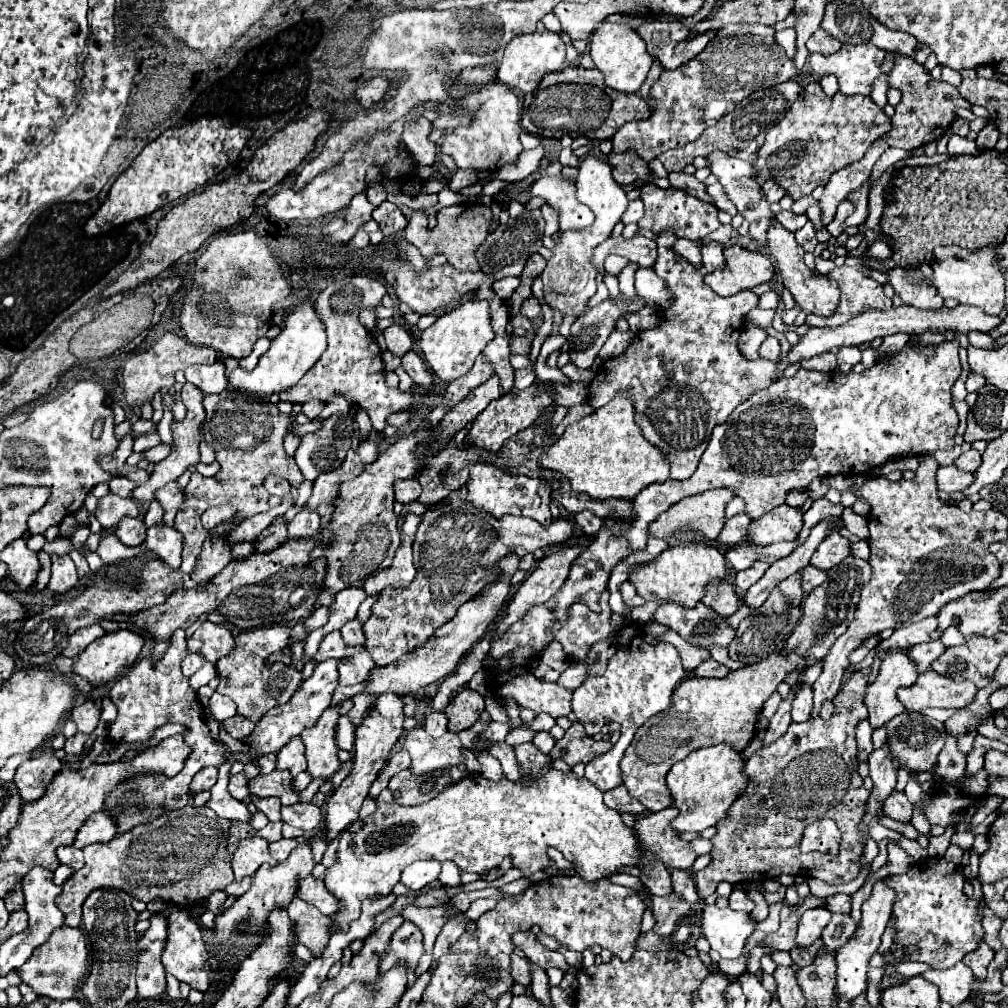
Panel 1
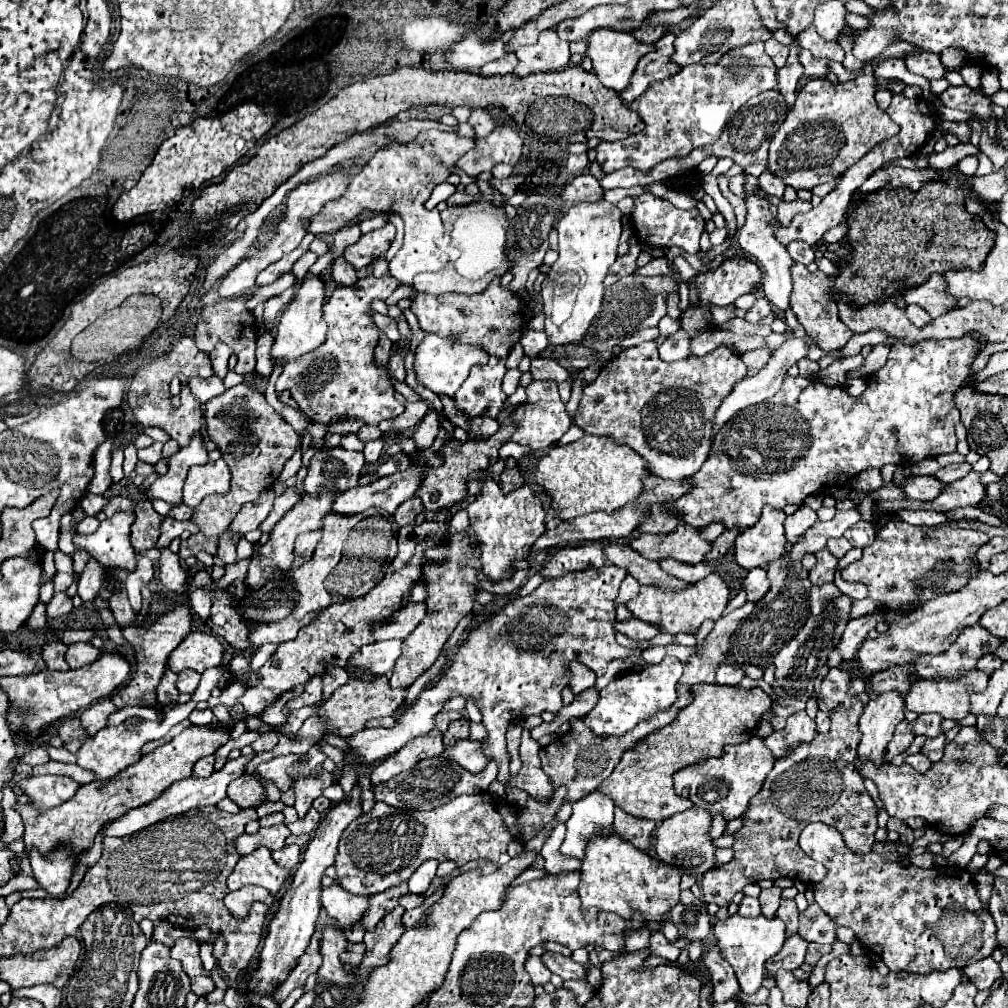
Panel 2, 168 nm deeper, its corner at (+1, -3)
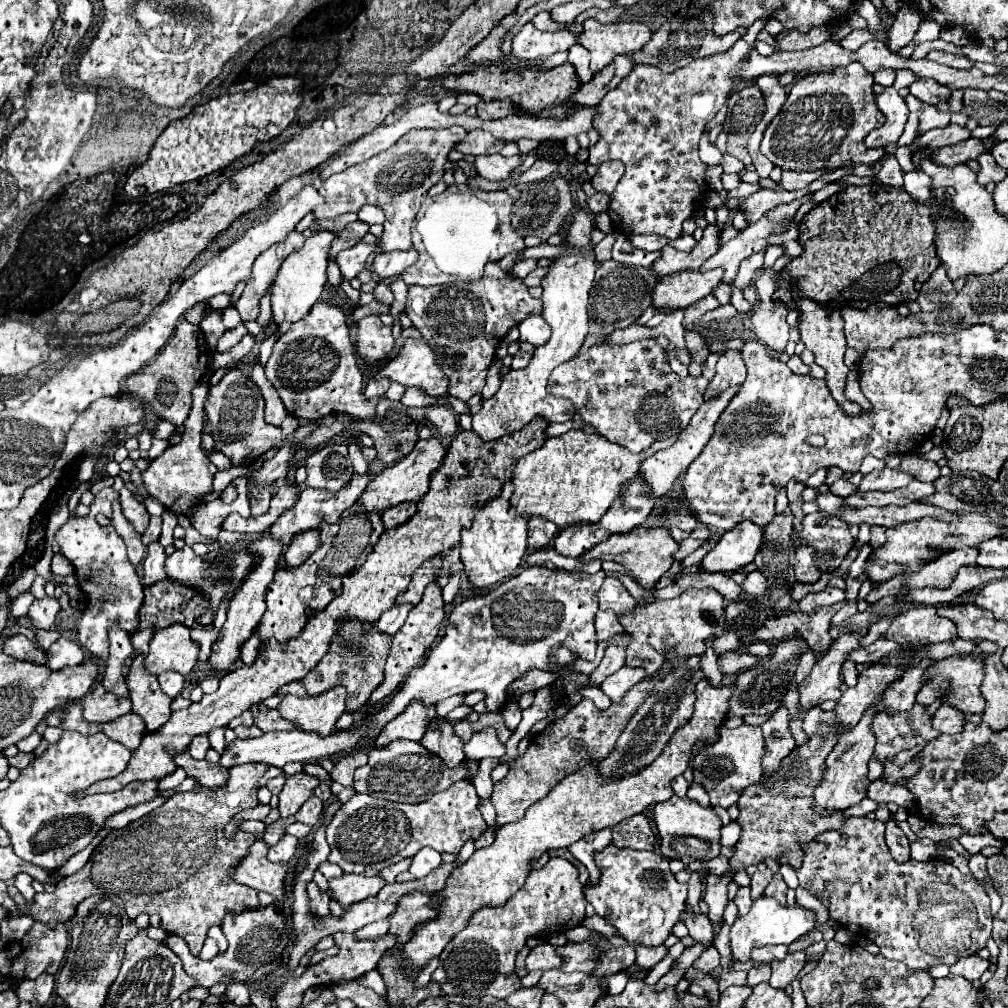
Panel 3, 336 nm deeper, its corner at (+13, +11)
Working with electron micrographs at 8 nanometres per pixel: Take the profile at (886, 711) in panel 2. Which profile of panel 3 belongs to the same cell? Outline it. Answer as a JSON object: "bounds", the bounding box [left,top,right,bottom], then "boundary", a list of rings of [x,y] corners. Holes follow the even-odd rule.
{"bounds":[813,712,875,812],"boundary":[[[867,712],[867,716],[863,716],[863,720],[853,728],[847,730],[845,734],[841,734],[841,740],[837,742],[837,746],[833,748],[833,752],[827,756],[827,770],[823,774],[821,784],[815,788],[813,792],[813,810],[815,812],[839,812],[839,810],[847,810],[849,806],[859,804],[865,796],[867,796],[867,764],[871,760],[871,752],[875,748],[875,736],[871,732],[871,718],[875,718],[875,712]]]}

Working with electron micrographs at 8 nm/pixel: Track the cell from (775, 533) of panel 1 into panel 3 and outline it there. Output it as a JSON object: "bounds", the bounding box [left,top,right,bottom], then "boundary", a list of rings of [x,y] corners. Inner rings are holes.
{"bounds":[701,522,763,574],"boundary":[[[743,522],[743,524],[737,524],[731,532],[725,532],[721,536],[721,540],[717,542],[717,546],[701,560],[701,570],[703,572],[709,572],[709,574],[731,574],[735,570],[741,570],[745,568],[747,564],[753,562],[759,546],[761,546],[761,540],[763,540],[763,528],[755,526],[755,524],[749,524],[749,522]]]}

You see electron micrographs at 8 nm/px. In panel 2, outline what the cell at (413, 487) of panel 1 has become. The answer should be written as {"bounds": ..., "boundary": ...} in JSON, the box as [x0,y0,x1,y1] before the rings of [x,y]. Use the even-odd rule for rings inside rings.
{"bounds":[393,498,423,526],"boundary":[[[411,498],[411,500],[403,502],[403,504],[399,506],[399,510],[395,510],[395,514],[393,514],[393,518],[395,518],[397,526],[415,524],[417,514],[423,510],[423,508],[421,508],[421,504],[423,504],[423,502],[421,502],[421,498]]]}

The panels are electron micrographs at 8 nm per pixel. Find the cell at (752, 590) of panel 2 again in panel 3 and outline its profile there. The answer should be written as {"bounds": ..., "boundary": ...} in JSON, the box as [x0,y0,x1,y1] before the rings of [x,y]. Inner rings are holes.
{"bounds":[741,570,769,596],"boundary":[[[759,570],[747,574],[747,578],[745,578],[745,582],[743,582],[741,586],[743,586],[743,590],[745,590],[749,596],[765,596],[765,594],[767,594],[767,588],[769,588],[767,578],[765,578]]]}

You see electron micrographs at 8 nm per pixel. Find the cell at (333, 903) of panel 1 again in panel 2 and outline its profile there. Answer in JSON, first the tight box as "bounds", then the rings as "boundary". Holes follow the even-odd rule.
{"bounds":[321,884,367,928],"boundary":[[[339,884],[323,886],[321,890],[321,904],[329,918],[337,922],[339,928],[351,928],[359,922],[359,914],[367,908],[367,898],[347,894]]]}

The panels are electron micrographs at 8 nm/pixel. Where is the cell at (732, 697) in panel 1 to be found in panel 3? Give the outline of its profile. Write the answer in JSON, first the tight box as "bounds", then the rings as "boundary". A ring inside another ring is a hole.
{"bounds":[401,680,733,968],"boundary":[[[701,680],[697,684],[697,702],[691,720],[679,732],[675,732],[675,736],[671,736],[659,760],[655,760],[651,768],[643,768],[639,776],[629,776],[621,782],[601,784],[597,768],[587,768],[587,772],[575,772],[575,776],[567,776],[567,780],[561,780],[543,800],[533,804],[519,824],[503,826],[491,846],[477,850],[463,866],[451,872],[451,876],[447,878],[447,888],[435,894],[441,898],[441,904],[437,904],[439,918],[421,924],[415,930],[415,936],[401,950],[401,956],[407,958],[415,968],[423,968],[425,964],[429,964],[431,958],[443,952],[443,948],[469,924],[471,916],[479,908],[503,906],[525,884],[533,860],[541,858],[553,848],[567,848],[595,830],[613,828],[621,820],[641,814],[647,806],[671,798],[671,780],[687,770],[691,746],[699,740],[717,738],[719,726],[727,716],[727,700],[731,698],[733,690],[733,684],[713,688],[707,680]]]}

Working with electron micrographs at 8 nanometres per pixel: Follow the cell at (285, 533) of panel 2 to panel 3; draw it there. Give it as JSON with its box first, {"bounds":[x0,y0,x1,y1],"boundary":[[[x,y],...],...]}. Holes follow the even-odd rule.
{"bounds":[209,534,281,672],"boundary":[[[265,534],[263,540],[251,544],[251,550],[259,554],[259,562],[257,566],[251,570],[251,574],[247,576],[247,580],[243,582],[243,586],[235,592],[233,600],[231,600],[231,606],[227,610],[227,622],[223,624],[221,632],[219,632],[219,638],[217,642],[211,646],[211,656],[209,656],[209,664],[211,664],[211,670],[215,672],[229,672],[231,666],[239,660],[241,656],[241,646],[251,638],[253,630],[257,628],[259,620],[263,618],[263,612],[265,612],[265,594],[267,594],[267,586],[271,584],[273,580],[273,574],[275,574],[275,564],[279,560],[279,552],[281,552],[281,544],[277,540],[271,540],[271,536]]]}

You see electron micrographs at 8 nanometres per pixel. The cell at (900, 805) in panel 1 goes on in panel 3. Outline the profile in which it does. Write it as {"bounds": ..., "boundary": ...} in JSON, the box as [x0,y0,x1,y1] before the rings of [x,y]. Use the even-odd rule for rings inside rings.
{"bounds":[885,820,911,862],"boundary":[[[889,820],[885,826],[887,826],[885,838],[887,838],[887,846],[889,846],[889,852],[891,852],[893,860],[897,860],[897,862],[911,860],[911,856],[909,856],[911,850],[909,850],[907,836],[897,828],[897,824],[893,820]]]}

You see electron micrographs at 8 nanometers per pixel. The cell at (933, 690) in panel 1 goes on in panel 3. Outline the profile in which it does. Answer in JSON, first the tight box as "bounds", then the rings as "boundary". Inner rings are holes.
{"bounds":[927,656,985,714],"boundary":[[[954,656],[937,661],[927,674],[931,676],[944,675],[951,678],[949,690],[953,690],[951,696],[943,696],[941,700],[959,708],[965,714],[983,714],[985,710],[985,698],[981,694],[981,682],[983,682],[983,662],[985,656]]]}

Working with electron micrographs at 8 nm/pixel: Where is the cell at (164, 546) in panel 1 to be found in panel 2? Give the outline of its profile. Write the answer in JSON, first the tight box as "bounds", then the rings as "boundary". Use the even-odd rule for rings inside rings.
{"bounds":[159,548,187,592],"boundary":[[[161,548],[159,580],[171,592],[181,592],[183,590],[183,584],[187,580],[187,572],[185,572],[185,568],[181,568],[179,556],[175,552],[171,552],[169,548]]]}

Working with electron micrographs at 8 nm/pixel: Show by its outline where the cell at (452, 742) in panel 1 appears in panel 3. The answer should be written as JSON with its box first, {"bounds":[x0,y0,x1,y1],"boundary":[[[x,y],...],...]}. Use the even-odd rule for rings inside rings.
{"bounds":[465,728,505,760],"boundary":[[[485,728],[479,734],[473,734],[465,744],[465,756],[483,760],[483,758],[501,758],[505,754],[505,746],[499,742],[495,728]]]}

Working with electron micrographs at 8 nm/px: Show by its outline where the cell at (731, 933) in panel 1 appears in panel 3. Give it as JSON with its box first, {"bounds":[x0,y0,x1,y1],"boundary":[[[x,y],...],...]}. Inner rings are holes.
{"bounds":[731,896,817,962],"boundary":[[[761,896],[753,902],[751,912],[747,916],[739,916],[737,922],[731,926],[733,958],[739,960],[739,962],[747,962],[751,950],[757,948],[757,946],[767,946],[767,944],[785,944],[785,946],[789,946],[791,942],[795,942],[803,934],[811,932],[815,928],[815,922],[817,922],[815,912],[811,912],[811,910],[799,906],[799,904],[781,906],[775,898]]]}

